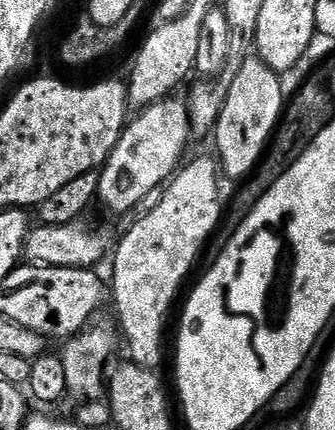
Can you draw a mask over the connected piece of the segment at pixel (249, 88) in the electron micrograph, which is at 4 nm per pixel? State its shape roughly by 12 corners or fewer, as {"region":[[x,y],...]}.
{"region":[[257,56],[241,64],[213,131],[221,170],[259,165],[285,105]]}

